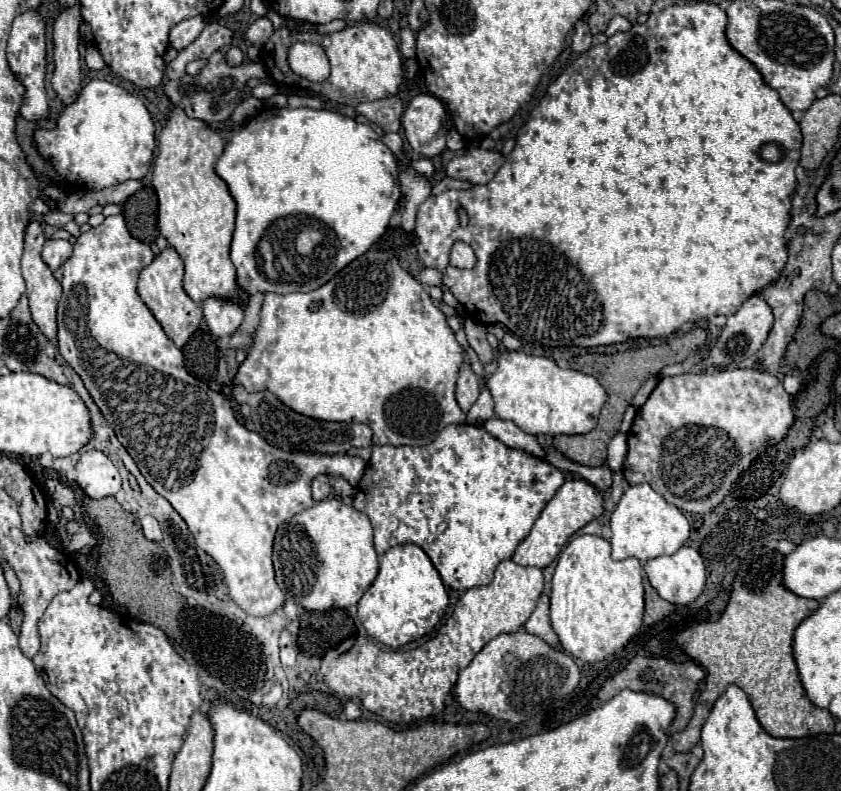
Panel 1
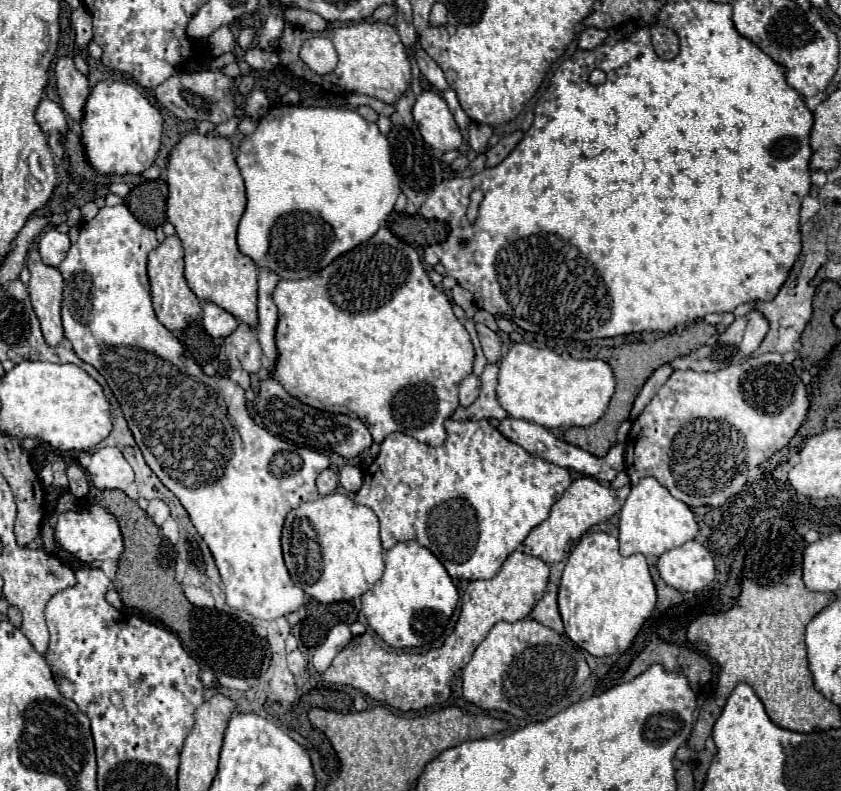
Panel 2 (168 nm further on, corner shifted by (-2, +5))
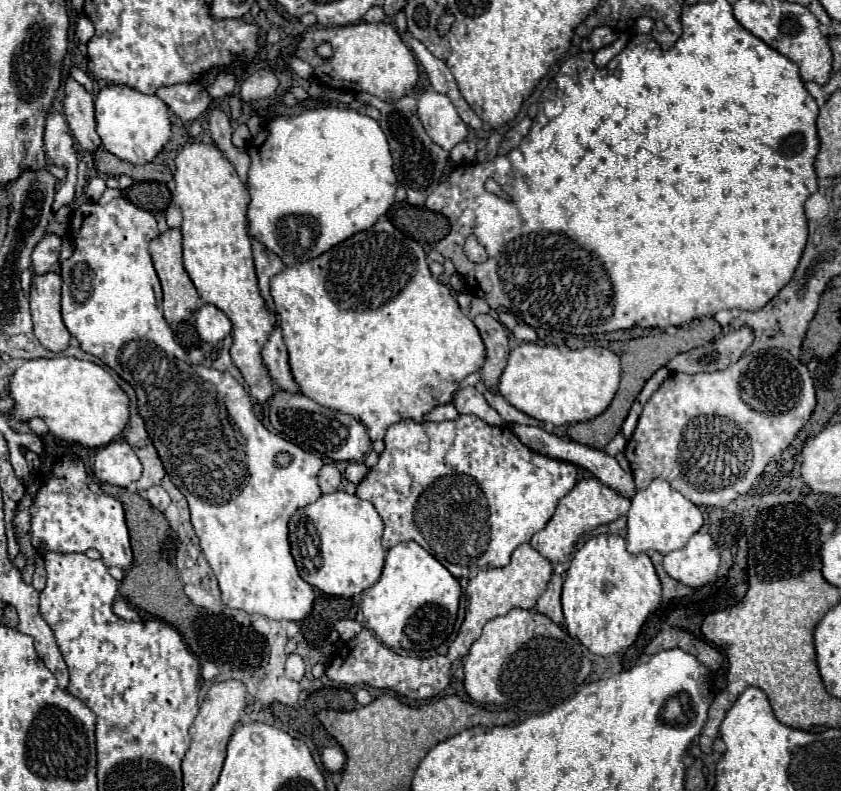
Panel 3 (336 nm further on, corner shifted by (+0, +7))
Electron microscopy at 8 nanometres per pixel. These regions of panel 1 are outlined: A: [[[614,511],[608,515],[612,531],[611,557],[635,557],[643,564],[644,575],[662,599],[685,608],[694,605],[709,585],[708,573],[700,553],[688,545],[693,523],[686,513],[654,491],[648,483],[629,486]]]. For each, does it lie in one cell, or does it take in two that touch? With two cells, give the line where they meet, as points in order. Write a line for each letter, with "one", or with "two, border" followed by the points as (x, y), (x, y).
A: two, border (687, 545), (683, 545), (672, 554), (655, 556), (642, 563)

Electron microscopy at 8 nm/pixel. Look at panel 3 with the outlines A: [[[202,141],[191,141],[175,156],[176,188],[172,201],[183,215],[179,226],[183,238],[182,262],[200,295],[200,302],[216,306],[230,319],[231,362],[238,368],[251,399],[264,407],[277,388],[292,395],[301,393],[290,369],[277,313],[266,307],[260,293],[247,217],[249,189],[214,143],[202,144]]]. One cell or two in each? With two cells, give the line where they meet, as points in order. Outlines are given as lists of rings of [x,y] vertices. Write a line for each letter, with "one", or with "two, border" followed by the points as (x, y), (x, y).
A: two, border (278, 327), (268, 336), (261, 349), (262, 361), (276, 388)

